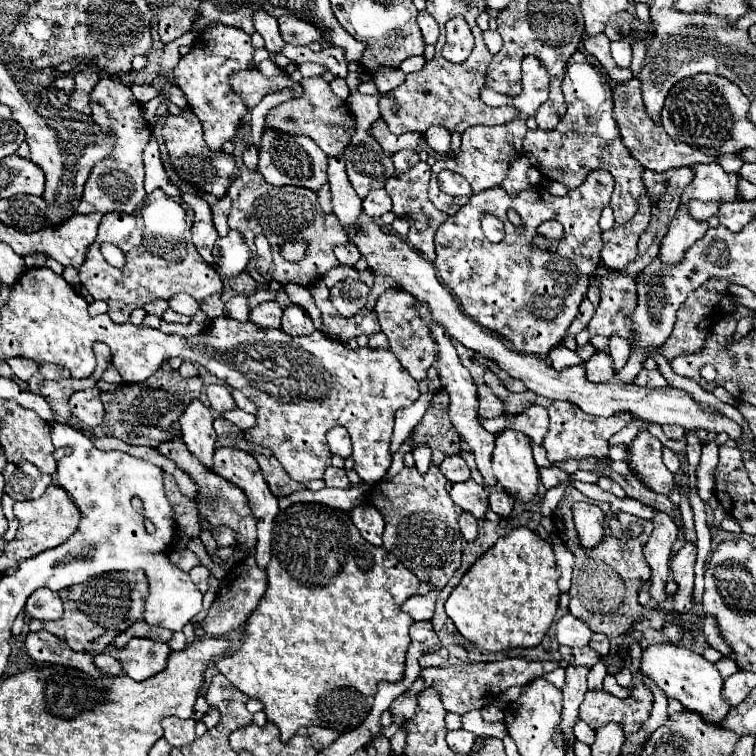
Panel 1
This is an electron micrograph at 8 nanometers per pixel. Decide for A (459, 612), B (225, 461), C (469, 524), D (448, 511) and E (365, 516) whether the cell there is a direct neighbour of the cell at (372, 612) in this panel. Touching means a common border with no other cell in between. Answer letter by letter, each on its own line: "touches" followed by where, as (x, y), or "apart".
A: apart
B: touches (271, 538)
C: apart
D: touches (404, 566)
E: touches (360, 533)

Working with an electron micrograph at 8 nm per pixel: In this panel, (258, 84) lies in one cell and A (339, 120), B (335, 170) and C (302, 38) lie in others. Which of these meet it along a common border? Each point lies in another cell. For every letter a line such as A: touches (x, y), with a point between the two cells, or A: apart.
A: touches (302, 91)
B: apart
C: apart

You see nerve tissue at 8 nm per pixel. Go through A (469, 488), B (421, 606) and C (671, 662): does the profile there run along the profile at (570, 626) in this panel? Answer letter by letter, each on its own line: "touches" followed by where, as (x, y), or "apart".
A: apart
B: apart
C: apart

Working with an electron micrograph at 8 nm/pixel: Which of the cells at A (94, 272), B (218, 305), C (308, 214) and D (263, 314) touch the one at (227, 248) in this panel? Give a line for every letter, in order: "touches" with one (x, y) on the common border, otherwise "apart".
A: touches (218, 272)
B: apart
C: touches (246, 245)
D: apart

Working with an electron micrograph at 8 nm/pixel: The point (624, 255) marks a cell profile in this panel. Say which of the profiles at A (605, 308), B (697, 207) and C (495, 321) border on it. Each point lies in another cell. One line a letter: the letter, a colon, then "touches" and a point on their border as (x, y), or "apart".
A: touches (612, 269)
B: apart
C: touches (601, 249)

